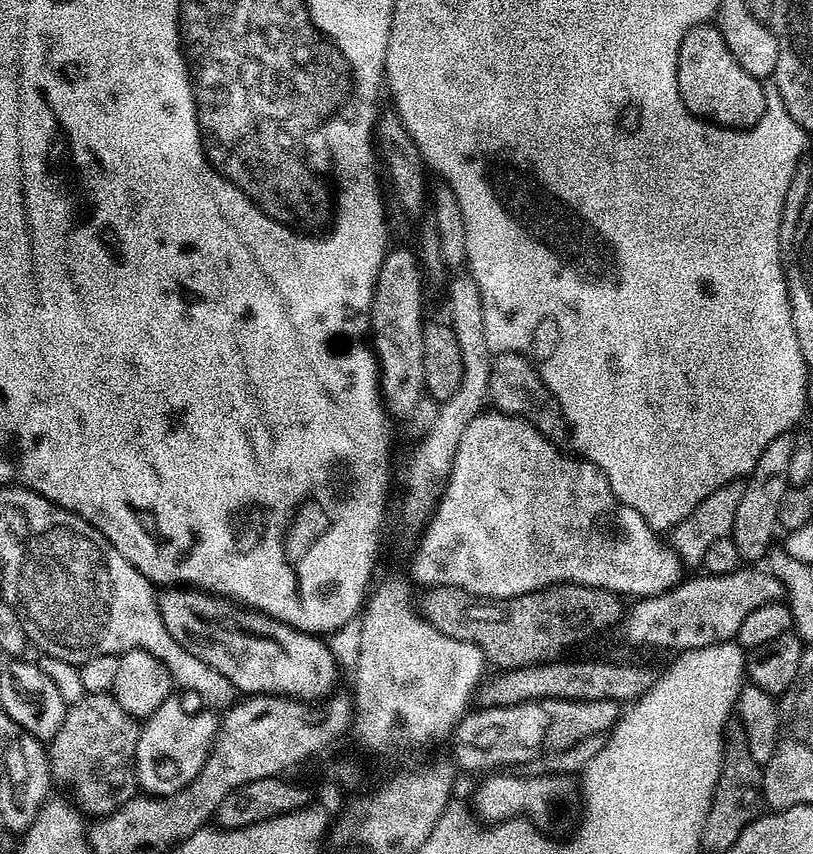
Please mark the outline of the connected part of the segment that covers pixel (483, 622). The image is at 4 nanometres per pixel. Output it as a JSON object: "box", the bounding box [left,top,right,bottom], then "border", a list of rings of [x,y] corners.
{"box":[418,584,622,670],"border":[[[551,584],[530,594],[515,596],[509,600],[485,600],[461,588],[438,586],[429,588],[418,600],[418,611],[434,630],[462,642],[477,644],[489,665],[497,664],[500,670],[515,670],[531,664],[546,664],[561,659],[579,640],[588,640],[607,628],[615,629],[622,619],[621,597],[605,588],[591,588],[585,584]]]}

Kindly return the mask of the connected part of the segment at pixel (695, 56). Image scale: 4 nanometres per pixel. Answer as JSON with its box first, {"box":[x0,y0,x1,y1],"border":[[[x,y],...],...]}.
{"box":[678,22,768,129],"border":[[[698,22],[680,38],[678,90],[682,94],[682,102],[686,102],[692,113],[722,128],[750,129],[768,108],[765,85],[738,66],[738,58],[730,54],[726,38],[722,38],[712,22]]]}

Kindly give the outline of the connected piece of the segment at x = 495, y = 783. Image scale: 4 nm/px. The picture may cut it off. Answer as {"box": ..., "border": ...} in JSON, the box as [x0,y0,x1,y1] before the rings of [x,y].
{"box":[470,772,578,830],"border":[[[549,772],[547,774],[523,774],[524,776],[498,776],[502,774],[488,774],[483,777],[484,780],[476,788],[476,793],[472,796],[470,808],[481,821],[489,825],[498,824],[502,820],[515,820],[523,818],[531,820],[537,828],[548,830],[551,824],[559,822],[563,816],[568,816],[572,811],[575,813],[578,808],[578,784],[576,784],[571,775],[558,772]]]}

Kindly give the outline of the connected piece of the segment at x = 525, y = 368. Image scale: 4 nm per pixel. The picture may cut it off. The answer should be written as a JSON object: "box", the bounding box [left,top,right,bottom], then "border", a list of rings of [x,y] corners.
{"box":[488,352,569,442],"border":[[[502,352],[493,359],[488,398],[495,411],[521,416],[523,420],[536,427],[546,439],[553,442],[569,439],[568,424],[564,420],[562,410],[552,391],[542,382],[540,371],[528,357],[520,356],[517,352]]]}

